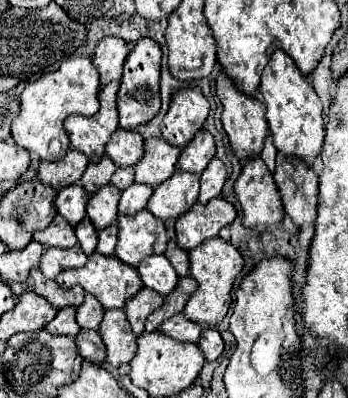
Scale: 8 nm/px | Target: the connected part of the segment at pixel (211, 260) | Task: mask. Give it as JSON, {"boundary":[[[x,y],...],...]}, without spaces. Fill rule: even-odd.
{"boundary":[[[214,237],[214,239],[204,241],[202,245],[190,249],[188,259],[190,259],[190,277],[194,277],[198,281],[198,291],[186,303],[184,315],[190,321],[200,323],[200,325],[218,325],[230,309],[232,285],[234,285],[234,279],[242,271],[242,265],[244,265],[242,255],[228,241]]]}

